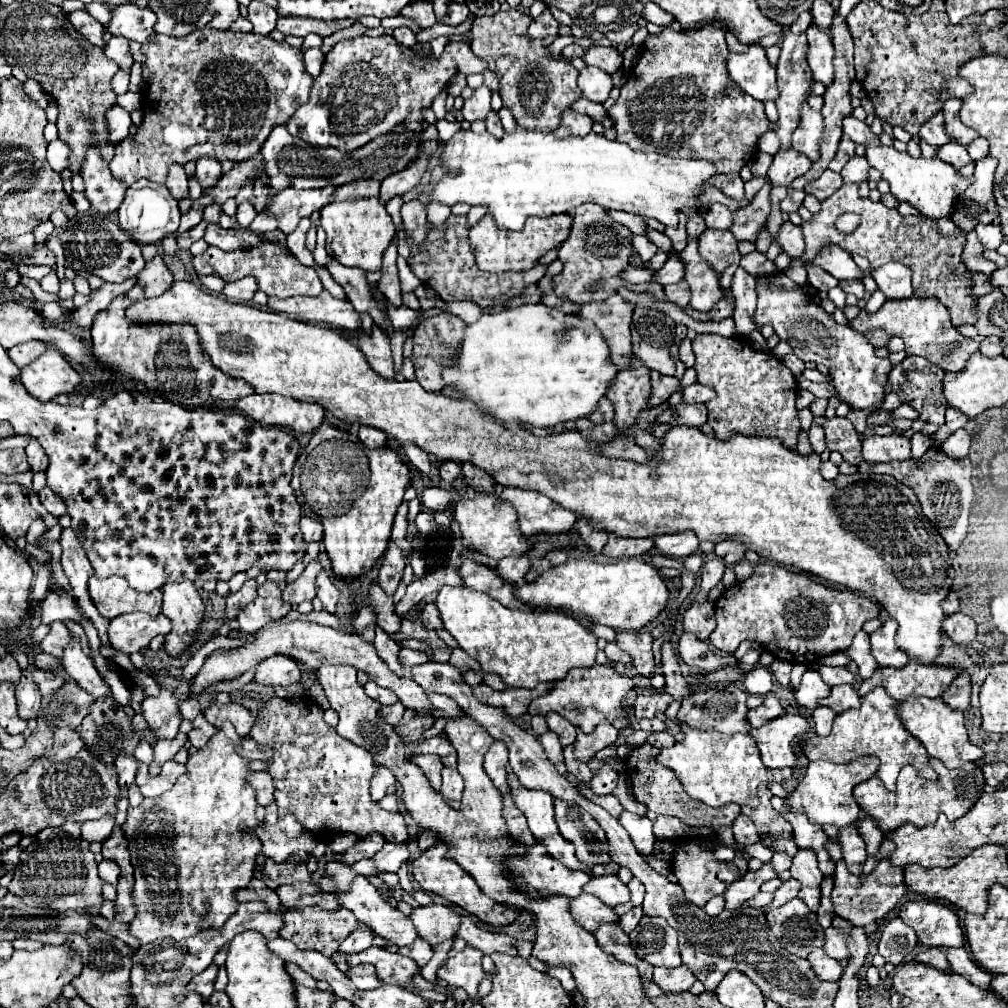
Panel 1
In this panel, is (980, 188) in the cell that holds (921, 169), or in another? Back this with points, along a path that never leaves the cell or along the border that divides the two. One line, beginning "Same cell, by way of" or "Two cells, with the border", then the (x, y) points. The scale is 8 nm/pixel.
Two cells, with the border (949, 218), (954, 209), (956, 198), (963, 194), (966, 188), (970, 187), (973, 177)

